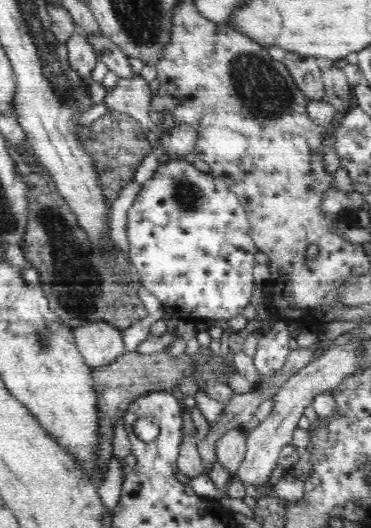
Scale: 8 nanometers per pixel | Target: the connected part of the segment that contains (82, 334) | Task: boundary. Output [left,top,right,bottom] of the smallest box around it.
[72,321,125,368]

